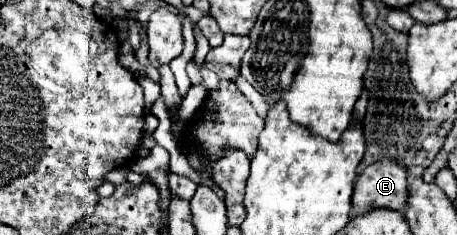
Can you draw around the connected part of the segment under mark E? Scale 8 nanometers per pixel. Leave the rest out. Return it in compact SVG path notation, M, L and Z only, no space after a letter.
M379 160L367 166L355 182L353 214L365 214L373 208L403 210L407 196L407 170L393 160Z

